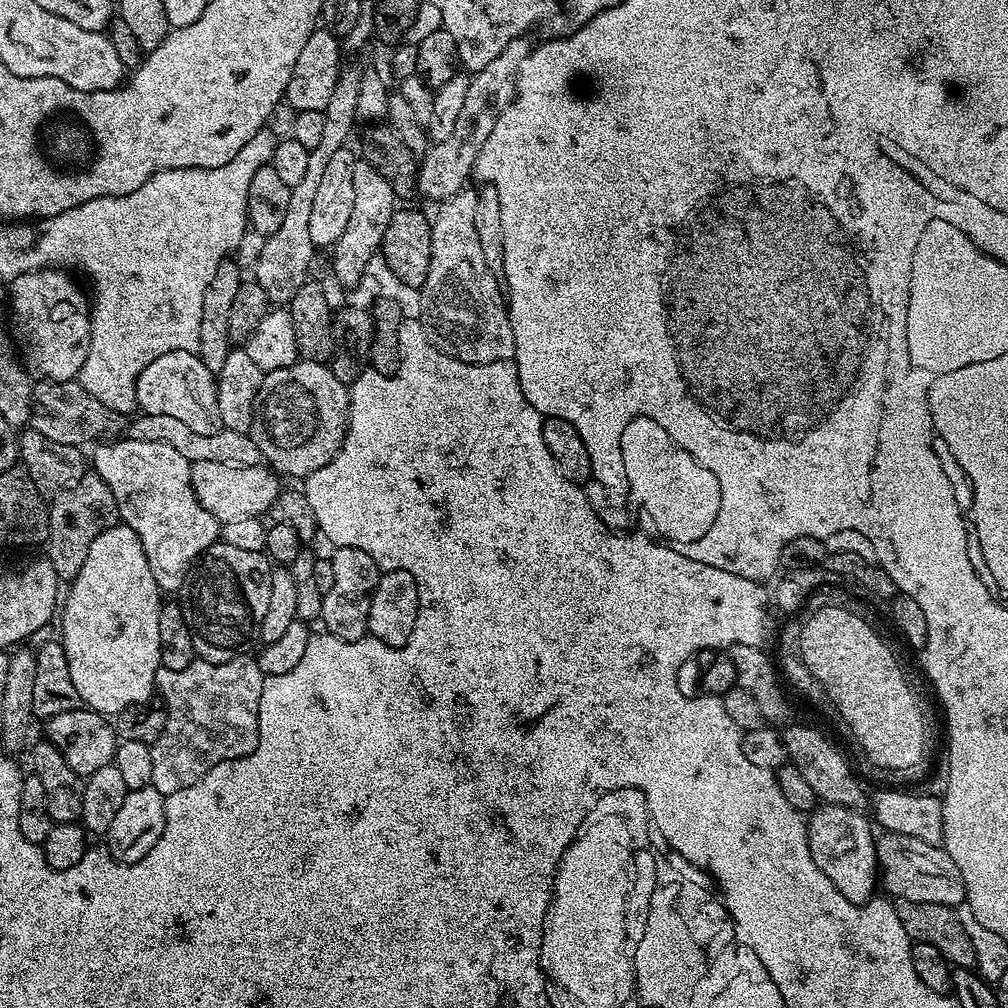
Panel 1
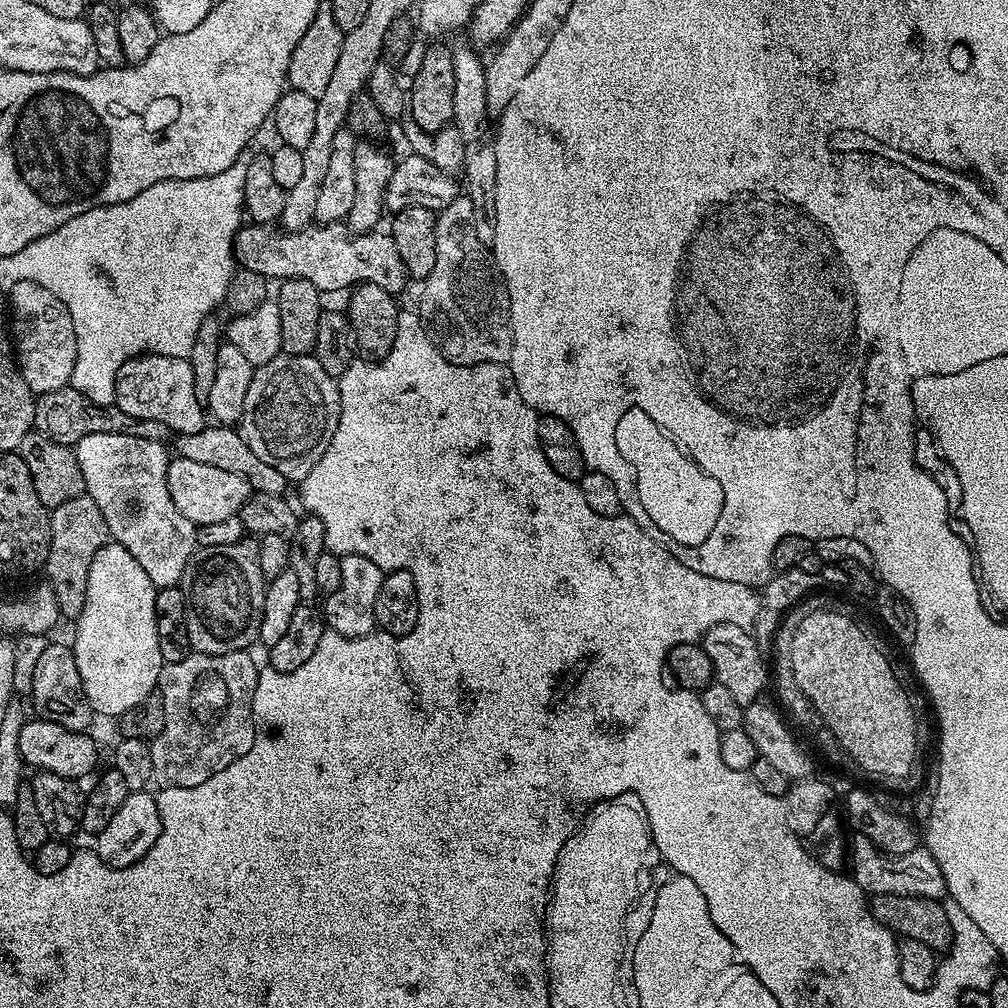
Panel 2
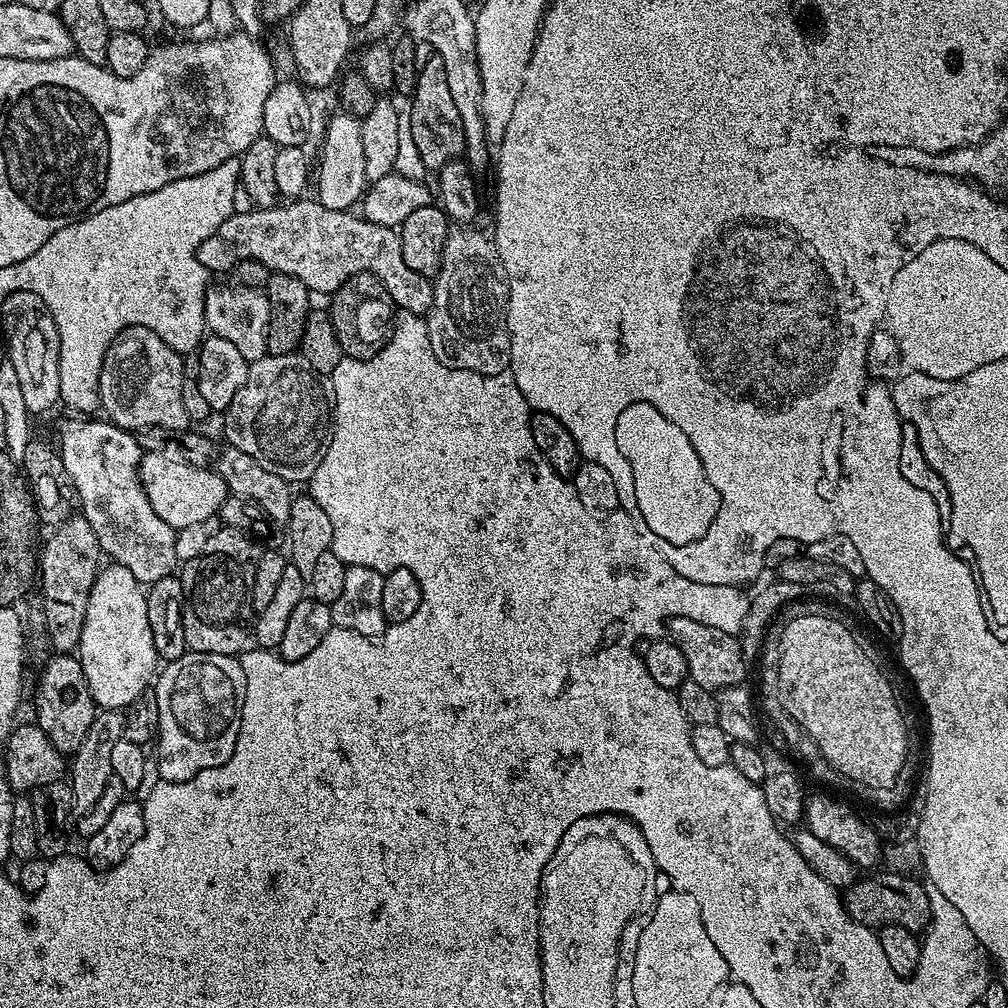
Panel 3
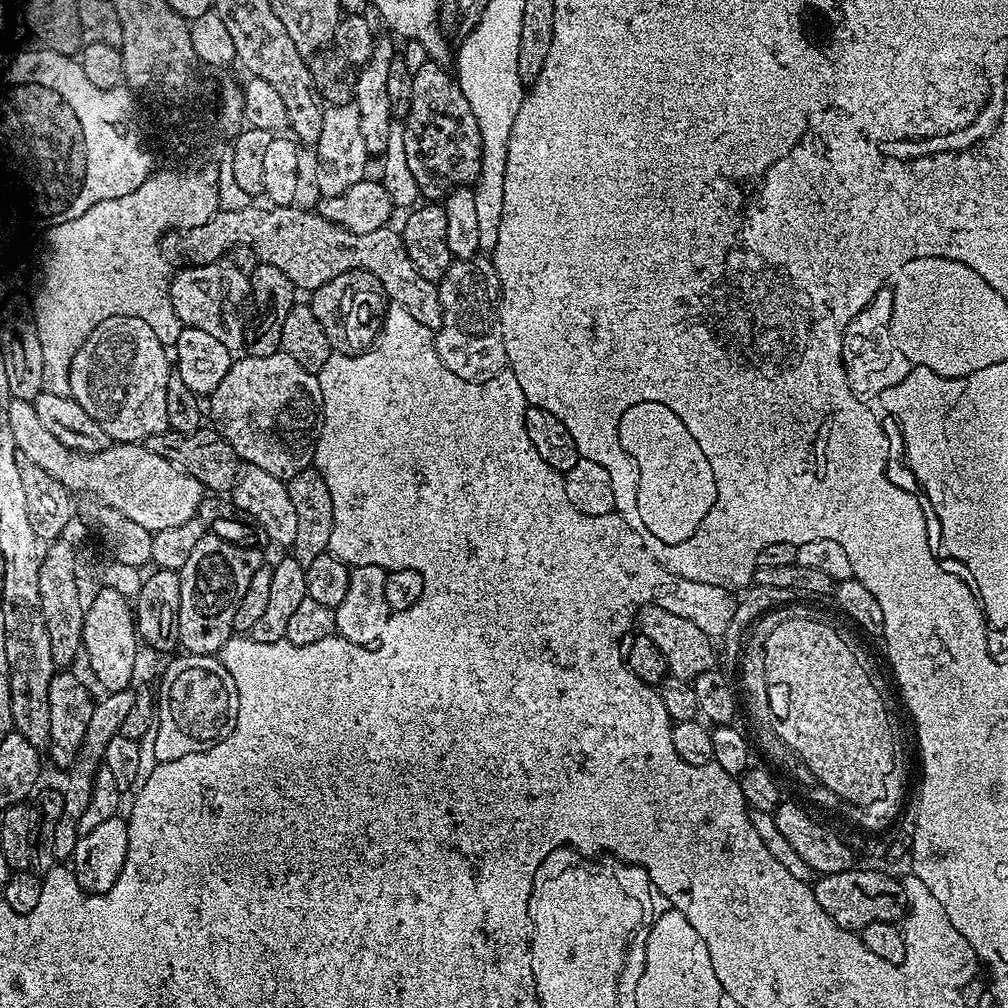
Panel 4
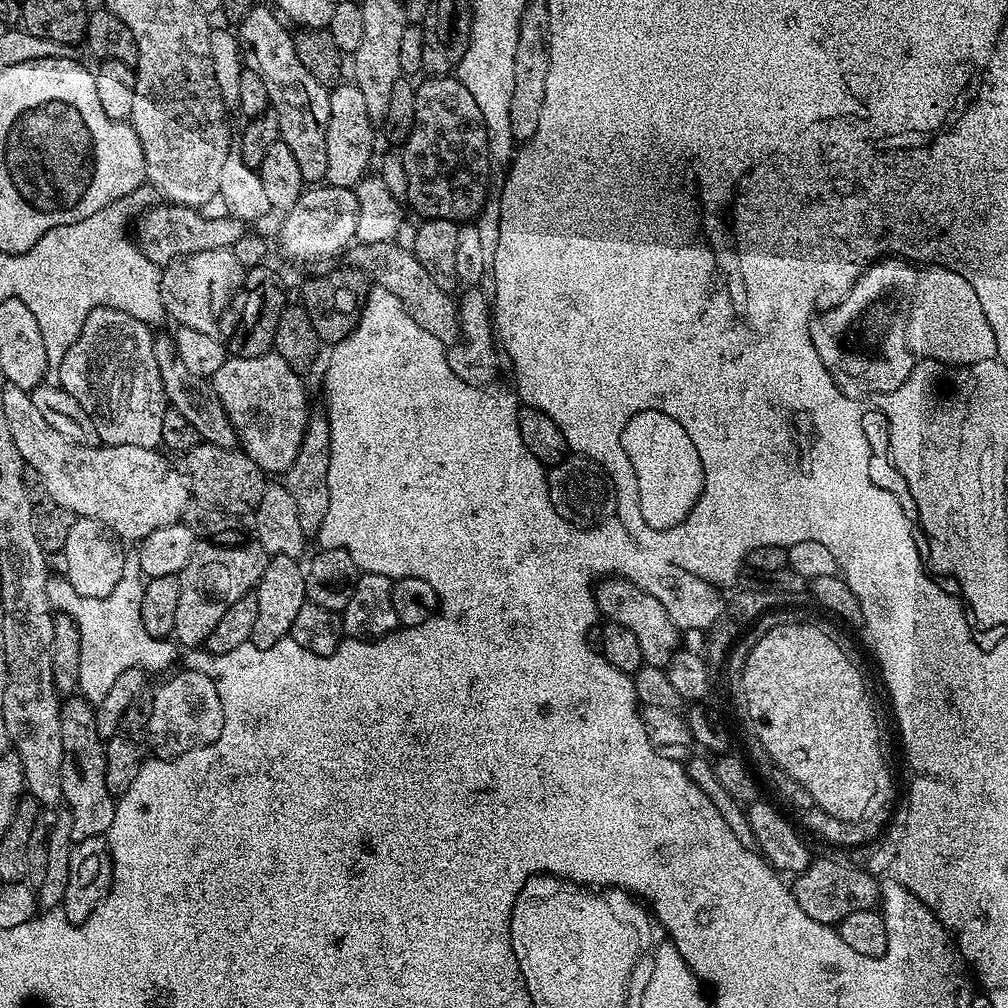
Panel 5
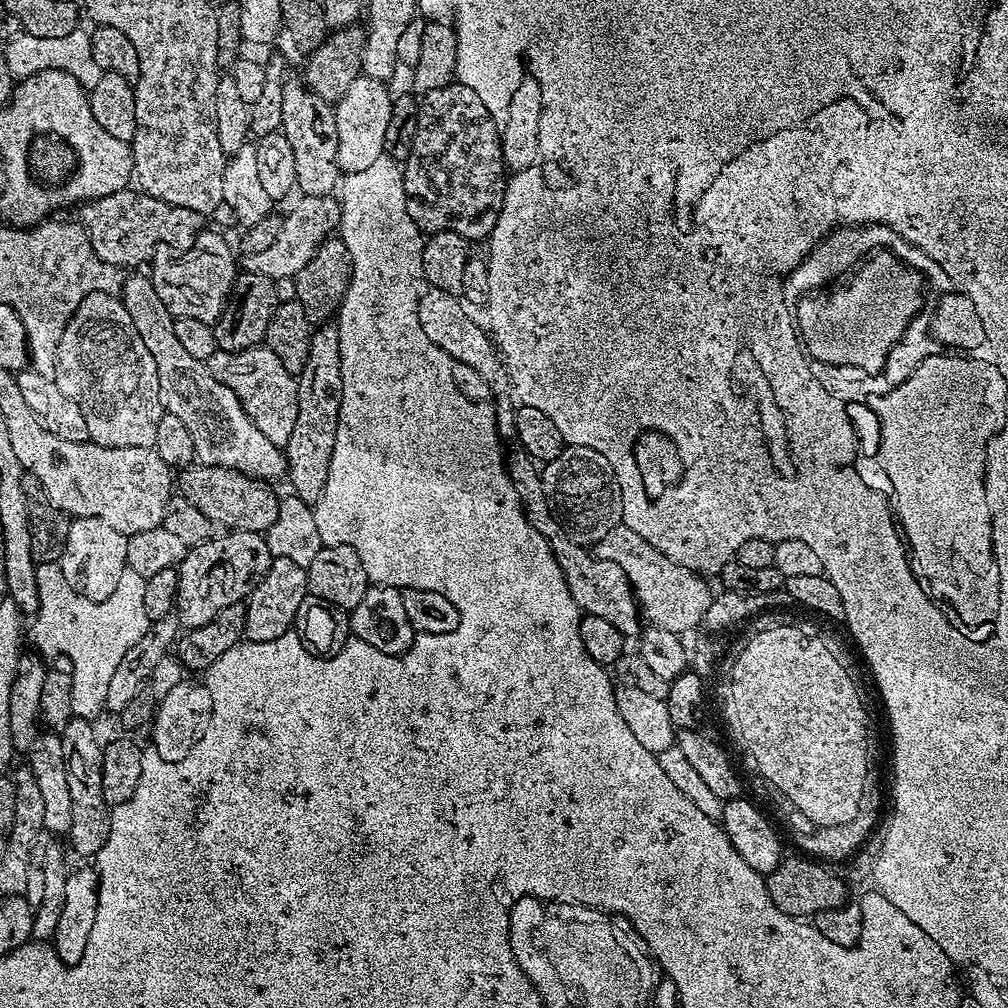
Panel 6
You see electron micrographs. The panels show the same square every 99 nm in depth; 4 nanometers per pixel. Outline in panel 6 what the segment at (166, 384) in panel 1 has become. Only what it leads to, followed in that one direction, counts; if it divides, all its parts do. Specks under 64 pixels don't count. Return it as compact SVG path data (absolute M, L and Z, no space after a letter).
M101 290L82 298L66 330L62 330L54 379L58 390L62 390L66 398L78 402L82 418L86 418L86 430L91 443L107 448L151 448L156 442L158 422L165 414L158 390L158 366L154 366L154 358L150 350L146 350L138 330L134 330L134 322L130 322L123 299L119 295L112 295L116 294Z

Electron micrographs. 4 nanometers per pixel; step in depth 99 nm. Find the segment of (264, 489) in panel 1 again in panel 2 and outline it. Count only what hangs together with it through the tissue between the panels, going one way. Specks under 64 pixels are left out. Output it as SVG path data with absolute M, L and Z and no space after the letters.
M185 456L169 459L168 489L170 498L174 498L174 506L178 506L180 513L197 526L225 521L237 515L254 492L252 485L243 476L218 466L206 466L206 462L190 462L190 458Z

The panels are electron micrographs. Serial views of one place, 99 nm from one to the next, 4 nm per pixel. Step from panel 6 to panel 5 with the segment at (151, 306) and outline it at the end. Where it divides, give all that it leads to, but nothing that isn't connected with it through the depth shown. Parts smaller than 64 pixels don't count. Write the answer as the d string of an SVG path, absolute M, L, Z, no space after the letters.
M157 335L154 339L154 358L158 358L158 370L164 387L164 399L178 414L183 414L190 426L194 426L197 437L205 444L236 448L238 441L232 423L228 421L226 410L213 390L211 383L205 377L193 374L178 358L173 337Z

